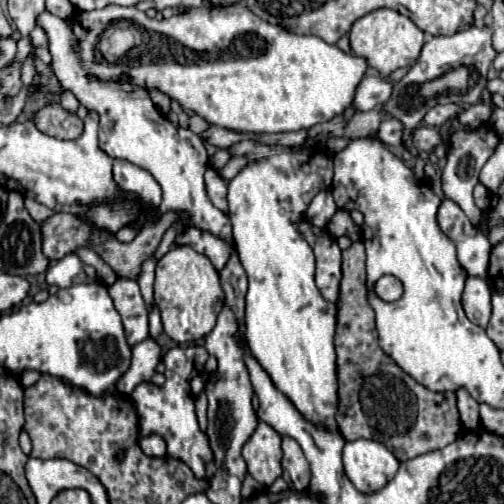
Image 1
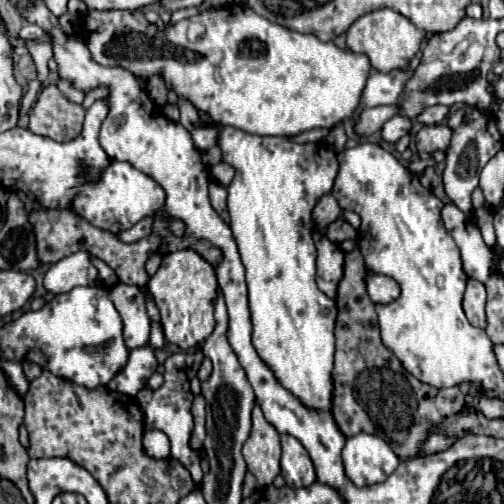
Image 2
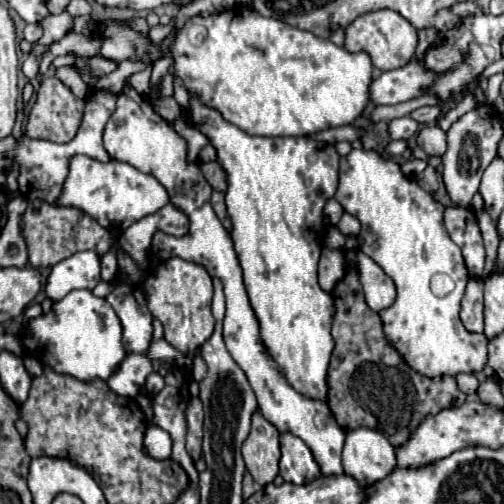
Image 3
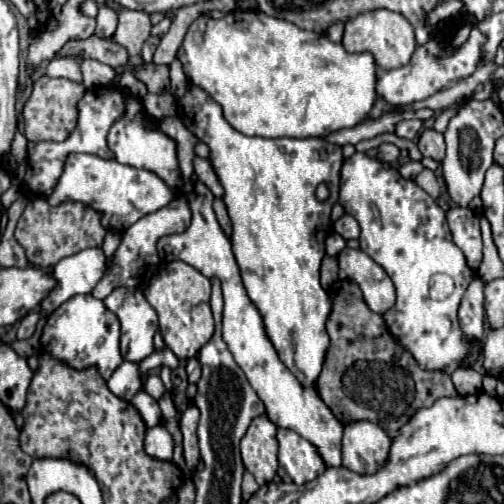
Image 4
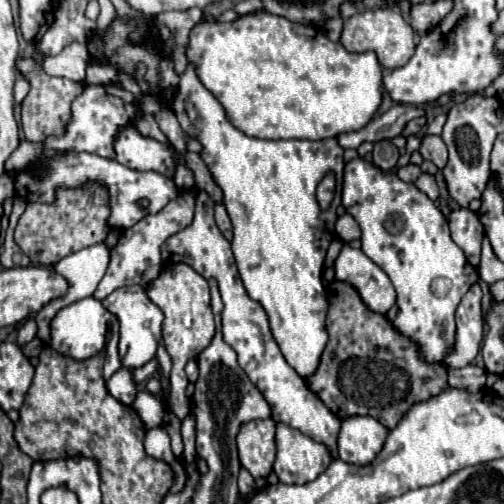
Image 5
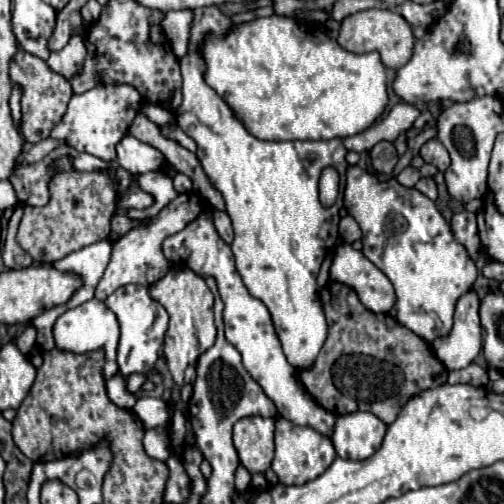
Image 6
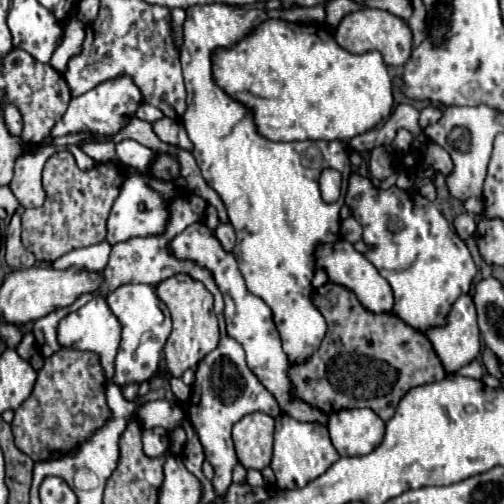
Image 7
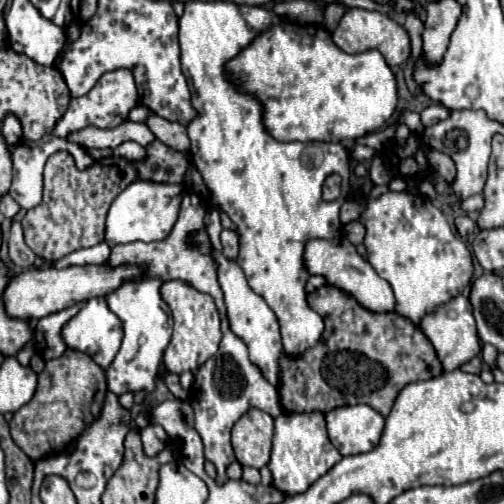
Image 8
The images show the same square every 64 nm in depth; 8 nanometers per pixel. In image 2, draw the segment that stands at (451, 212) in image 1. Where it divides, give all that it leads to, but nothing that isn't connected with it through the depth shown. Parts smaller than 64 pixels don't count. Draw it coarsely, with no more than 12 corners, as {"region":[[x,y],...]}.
{"region":[[446,204],[444,228],[460,248],[464,272],[486,282],[494,250],[474,220]]}

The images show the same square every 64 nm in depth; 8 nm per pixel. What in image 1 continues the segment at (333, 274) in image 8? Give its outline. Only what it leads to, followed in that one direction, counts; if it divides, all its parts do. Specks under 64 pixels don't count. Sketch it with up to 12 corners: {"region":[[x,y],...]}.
{"region":[[382,276],[374,292],[394,302],[404,294],[396,276]]}

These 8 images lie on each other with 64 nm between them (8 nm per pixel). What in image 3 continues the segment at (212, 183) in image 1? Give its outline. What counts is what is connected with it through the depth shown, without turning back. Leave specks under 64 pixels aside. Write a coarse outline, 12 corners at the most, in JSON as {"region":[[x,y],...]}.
{"region":[[212,192],[212,208],[226,230],[232,228],[226,214],[224,192]]}

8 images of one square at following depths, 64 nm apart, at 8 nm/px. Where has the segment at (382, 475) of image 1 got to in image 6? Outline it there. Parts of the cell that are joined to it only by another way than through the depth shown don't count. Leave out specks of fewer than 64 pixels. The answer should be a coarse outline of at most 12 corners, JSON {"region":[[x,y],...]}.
{"region":[[372,412],[336,418],[332,444],[340,458],[366,460],[386,424]]}

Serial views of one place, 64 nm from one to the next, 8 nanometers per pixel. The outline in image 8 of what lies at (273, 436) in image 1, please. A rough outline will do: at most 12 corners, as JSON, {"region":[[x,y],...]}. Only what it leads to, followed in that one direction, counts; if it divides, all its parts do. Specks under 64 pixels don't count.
{"region":[[252,408],[232,428],[242,466],[270,460],[274,420]]}

